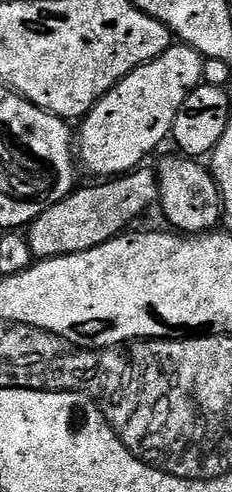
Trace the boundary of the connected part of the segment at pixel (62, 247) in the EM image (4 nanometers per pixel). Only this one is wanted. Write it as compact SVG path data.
M142 166L125 176L94 182L91 188L75 187L68 198L56 202L56 206L48 206L44 214L29 224L25 238L38 260L51 260L92 250L123 235L133 220L140 219L153 204L155 207L158 203L158 177L155 169Z

